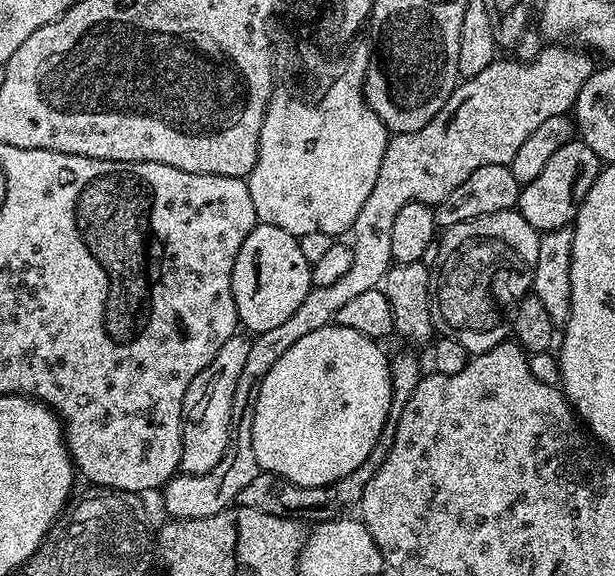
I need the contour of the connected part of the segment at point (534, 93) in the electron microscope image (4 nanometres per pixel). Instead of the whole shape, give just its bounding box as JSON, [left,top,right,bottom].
[162,44,596,519]

